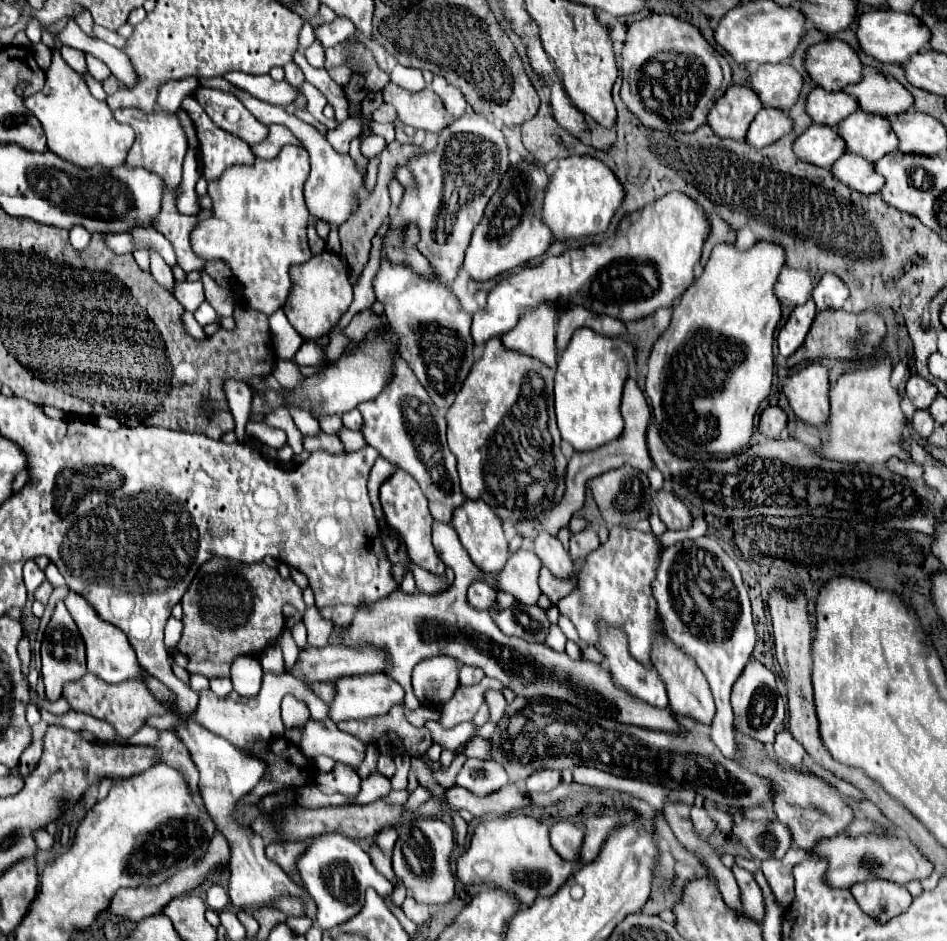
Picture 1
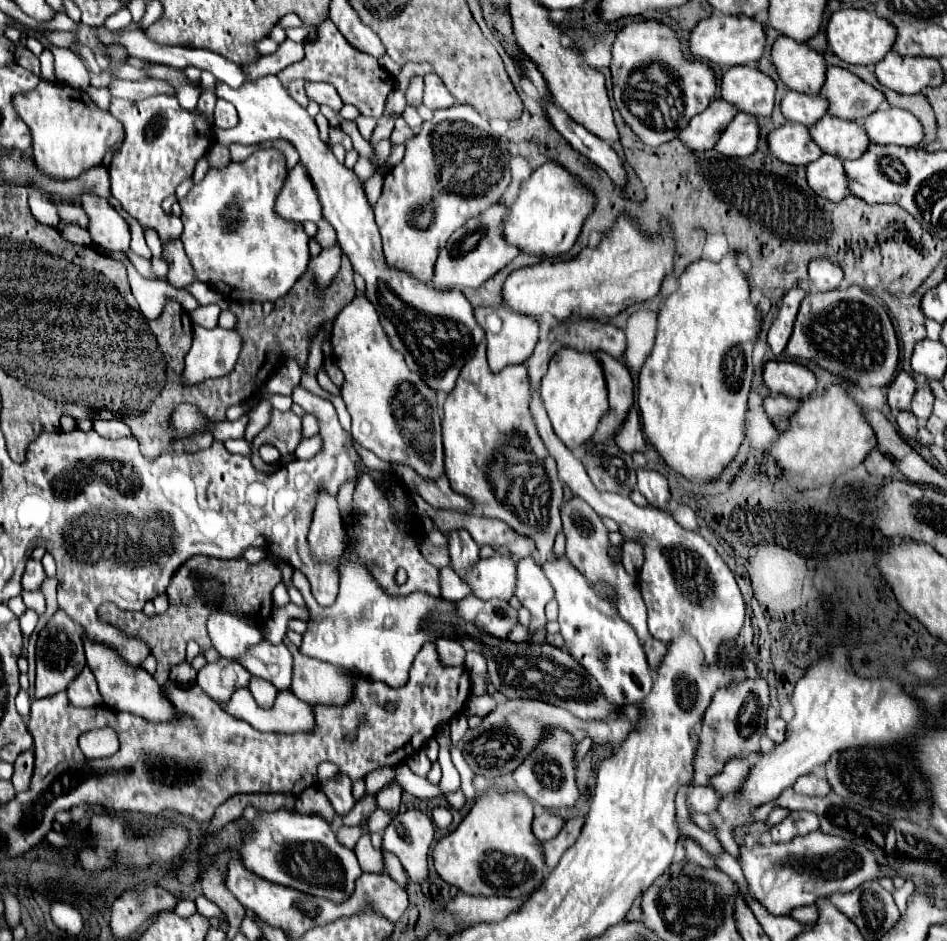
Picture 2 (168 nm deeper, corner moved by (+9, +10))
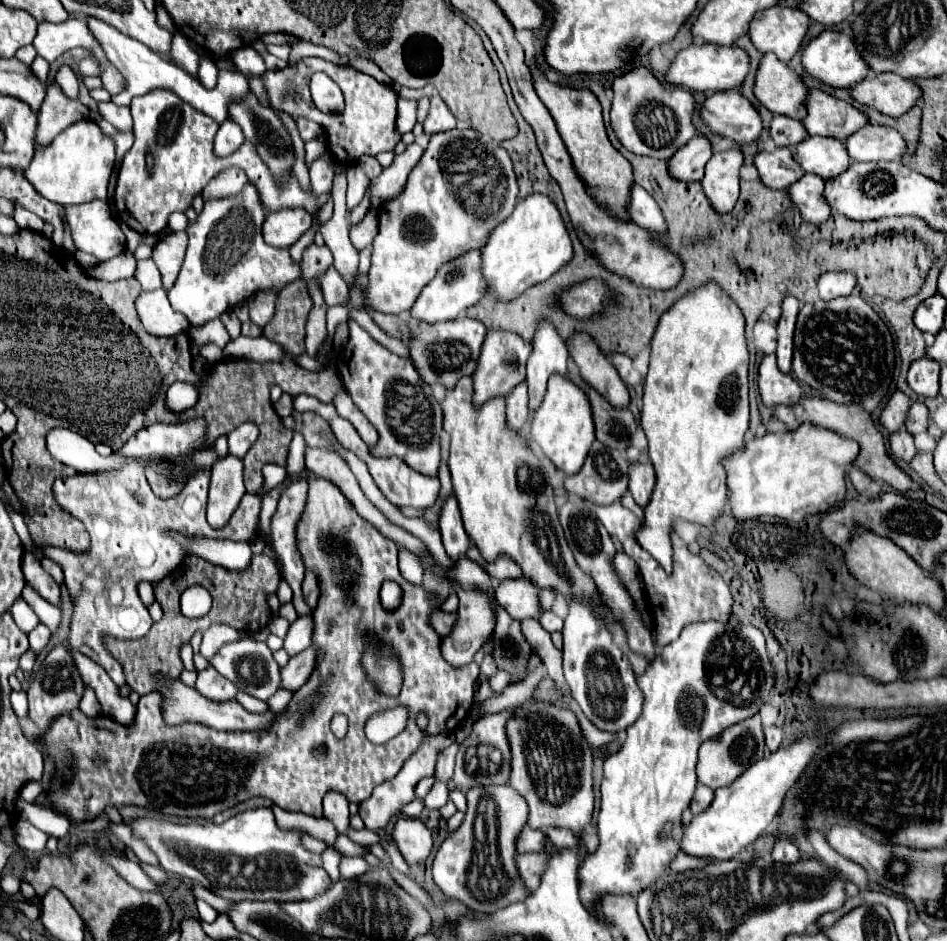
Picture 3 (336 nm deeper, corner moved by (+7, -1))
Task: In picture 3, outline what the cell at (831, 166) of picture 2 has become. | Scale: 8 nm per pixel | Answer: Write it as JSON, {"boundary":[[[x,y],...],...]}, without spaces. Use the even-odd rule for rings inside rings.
{"boundary":[[[803,174],[801,180],[797,180],[793,186],[789,186],[789,198],[799,208],[801,218],[805,218],[811,224],[821,224],[831,216],[829,204],[821,198],[821,192],[825,188],[825,180],[819,176]]]}

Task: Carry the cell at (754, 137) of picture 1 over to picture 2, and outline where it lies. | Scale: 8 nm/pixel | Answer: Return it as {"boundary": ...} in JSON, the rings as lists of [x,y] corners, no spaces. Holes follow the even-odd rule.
{"boundary":[[[737,113],[735,119],[727,125],[717,141],[715,149],[723,157],[747,157],[755,153],[759,143],[759,123],[757,117],[747,113]]]}

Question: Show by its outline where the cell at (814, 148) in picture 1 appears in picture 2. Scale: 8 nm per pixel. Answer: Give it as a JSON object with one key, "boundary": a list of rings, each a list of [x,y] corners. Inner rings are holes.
{"boundary":[[[785,123],[779,129],[773,129],[767,135],[769,149],[771,153],[791,165],[807,165],[815,159],[821,157],[819,145],[807,137],[807,127],[805,125],[795,125],[795,123]]]}

